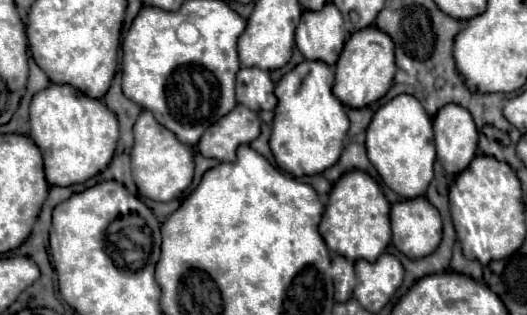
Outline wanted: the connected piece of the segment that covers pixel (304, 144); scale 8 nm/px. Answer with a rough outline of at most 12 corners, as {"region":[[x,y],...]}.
{"region":[[302,61],[276,83],[270,149],[294,177],[338,161],[350,121],[334,71]]}

